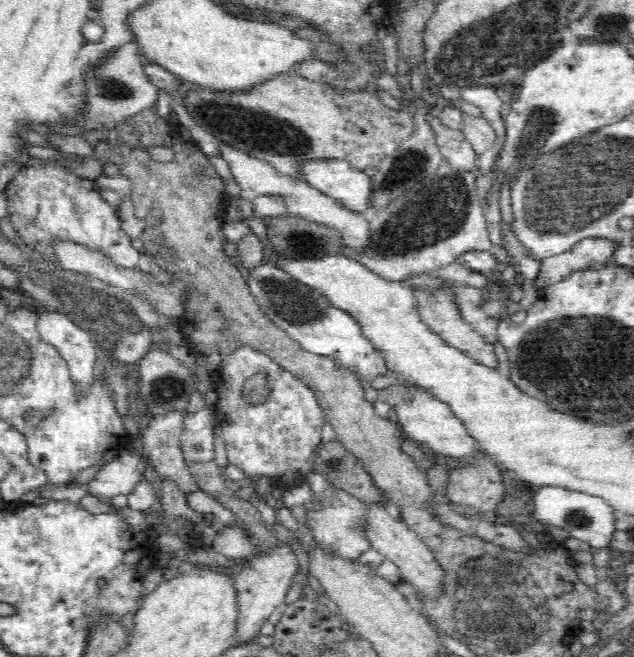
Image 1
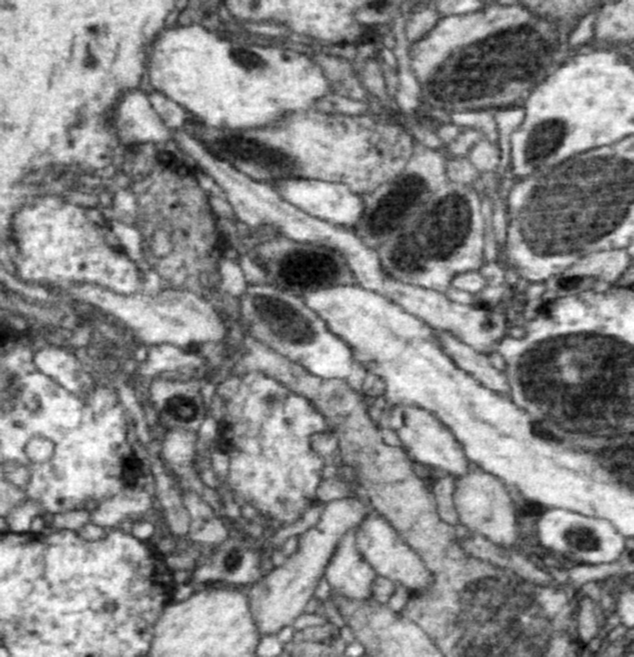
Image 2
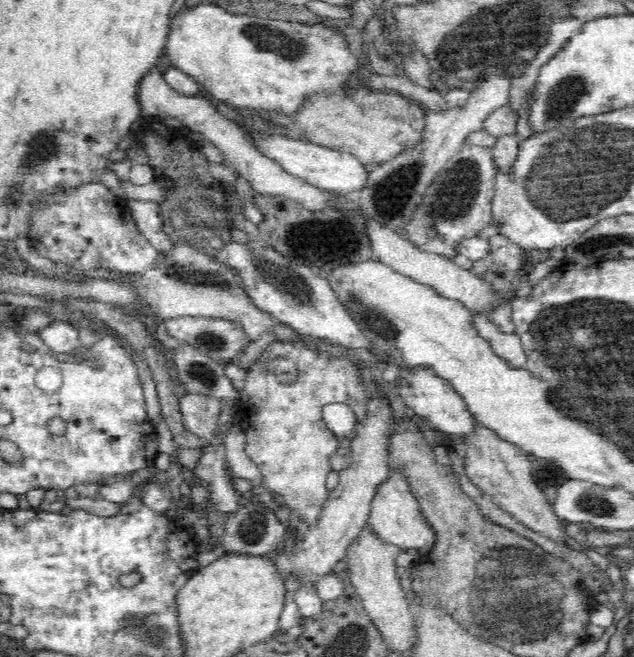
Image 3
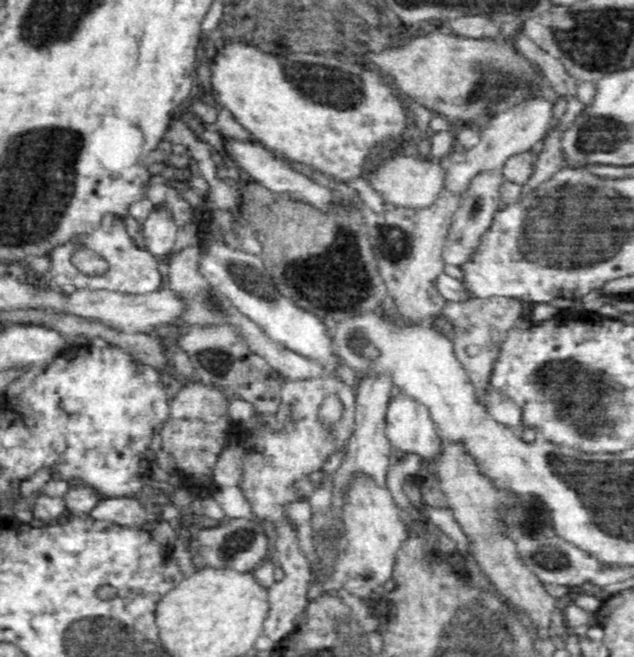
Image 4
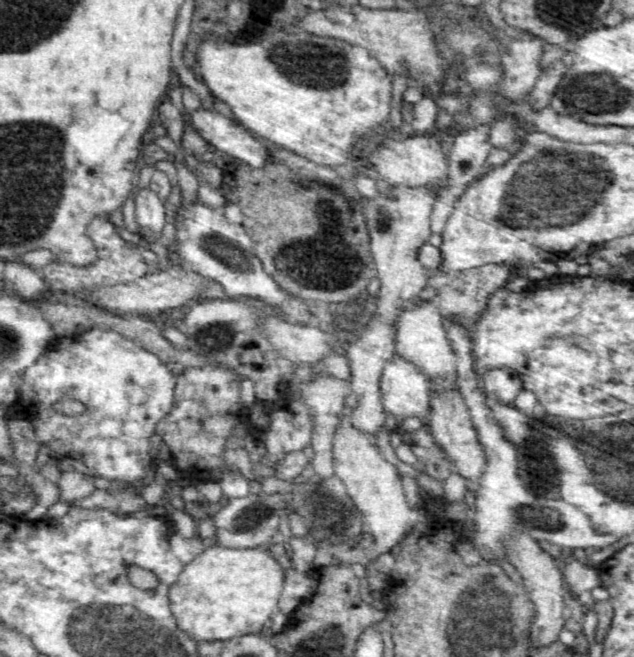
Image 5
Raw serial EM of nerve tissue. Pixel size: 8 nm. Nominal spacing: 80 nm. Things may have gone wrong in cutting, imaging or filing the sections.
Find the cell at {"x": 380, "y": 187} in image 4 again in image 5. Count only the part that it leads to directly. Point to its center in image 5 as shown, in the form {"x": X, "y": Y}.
{"x": 421, "y": 161}

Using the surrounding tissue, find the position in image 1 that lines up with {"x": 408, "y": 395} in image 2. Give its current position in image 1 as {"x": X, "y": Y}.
{"x": 405, "y": 373}

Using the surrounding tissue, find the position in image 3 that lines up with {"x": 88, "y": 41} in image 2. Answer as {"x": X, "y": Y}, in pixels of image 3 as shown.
{"x": 96, "y": 15}

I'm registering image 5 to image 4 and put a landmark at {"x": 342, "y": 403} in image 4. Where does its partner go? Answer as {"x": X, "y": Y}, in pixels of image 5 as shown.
{"x": 337, "y": 377}

